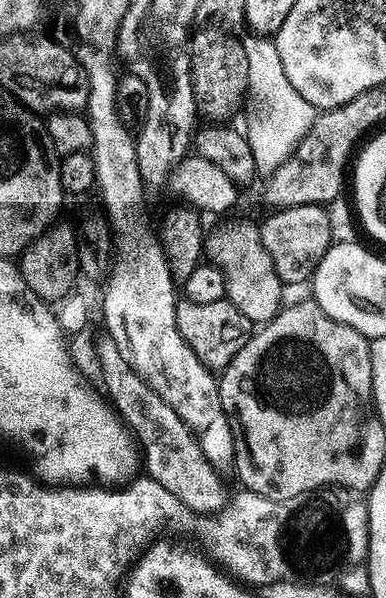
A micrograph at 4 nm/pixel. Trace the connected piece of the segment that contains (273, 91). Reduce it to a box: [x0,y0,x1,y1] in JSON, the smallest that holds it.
[241,36,316,176]

